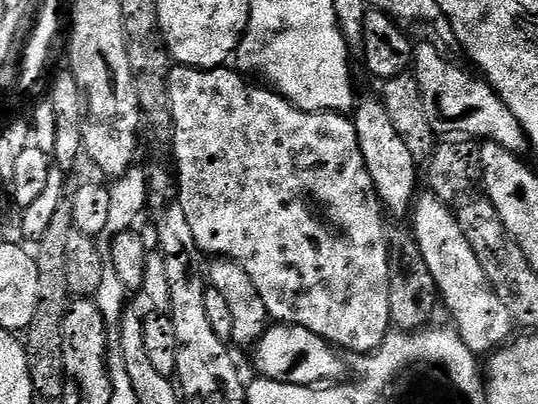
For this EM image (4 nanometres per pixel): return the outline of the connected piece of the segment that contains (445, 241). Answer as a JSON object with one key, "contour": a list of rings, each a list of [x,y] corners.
{"contour":[[[421,194],[415,201],[412,220],[413,236],[417,239],[416,251],[423,254],[427,270],[434,279],[444,307],[449,307],[449,312],[453,315],[451,320],[462,342],[474,354],[492,354],[510,343],[515,332],[511,314],[507,306],[503,306],[499,294],[495,294],[487,274],[483,274],[483,266],[479,266],[479,258],[475,256],[471,242],[467,242],[454,209],[444,204],[438,196]]]}

